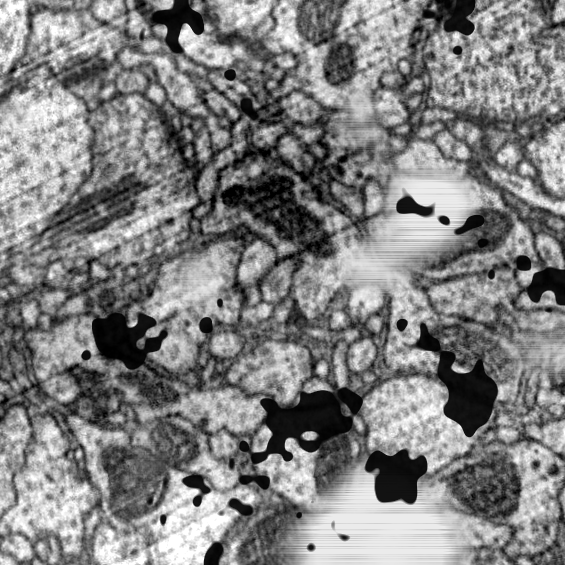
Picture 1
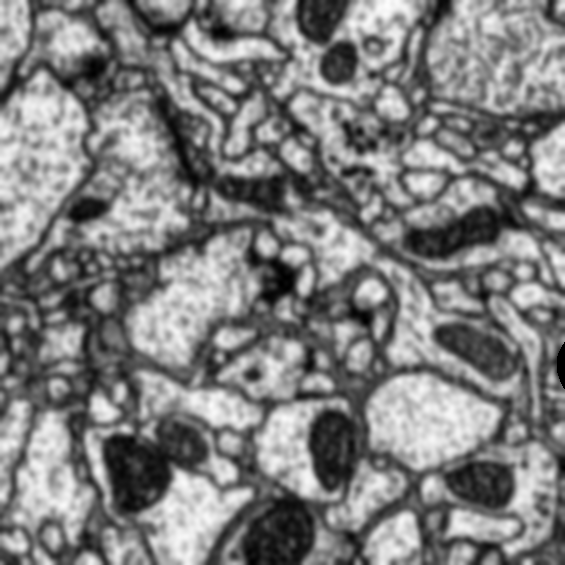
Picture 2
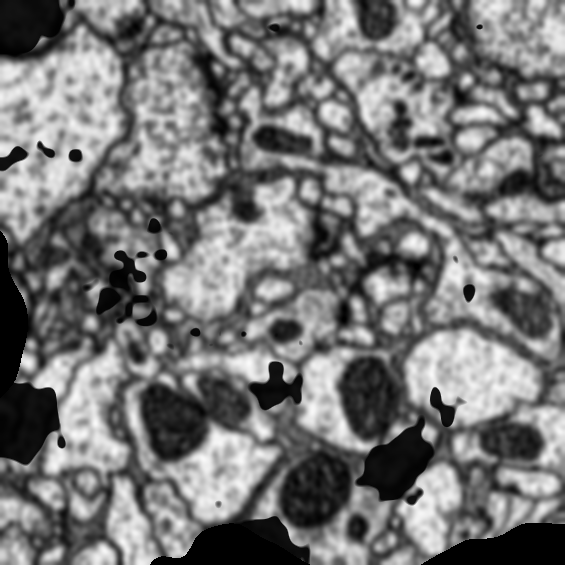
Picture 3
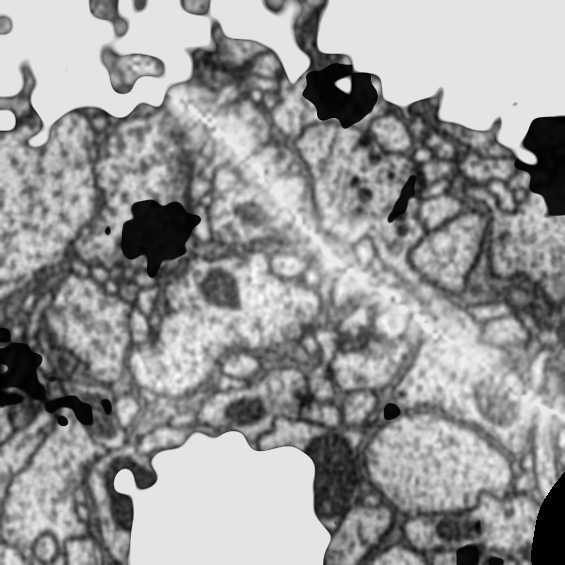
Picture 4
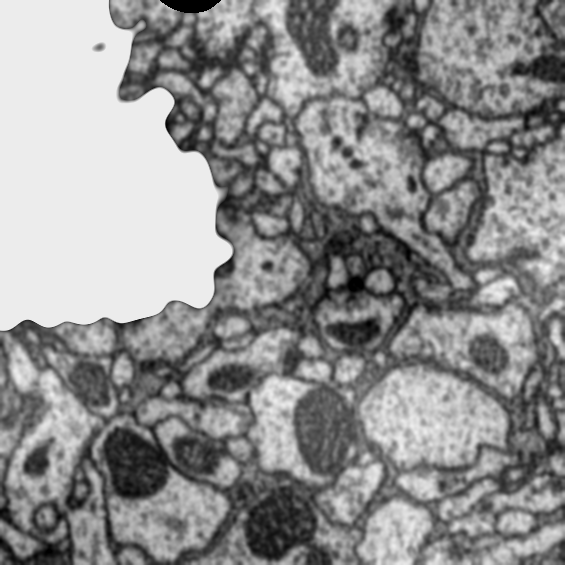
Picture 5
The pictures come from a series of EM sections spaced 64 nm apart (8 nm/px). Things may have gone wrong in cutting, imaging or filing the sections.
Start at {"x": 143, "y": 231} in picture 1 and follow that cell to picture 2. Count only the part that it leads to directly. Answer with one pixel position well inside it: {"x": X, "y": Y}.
{"x": 139, "y": 201}

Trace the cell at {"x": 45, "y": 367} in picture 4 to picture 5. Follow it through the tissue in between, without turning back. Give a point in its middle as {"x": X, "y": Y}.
{"x": 88, "y": 377}

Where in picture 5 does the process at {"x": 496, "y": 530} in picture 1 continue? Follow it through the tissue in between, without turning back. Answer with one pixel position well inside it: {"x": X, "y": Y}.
{"x": 512, "y": 522}

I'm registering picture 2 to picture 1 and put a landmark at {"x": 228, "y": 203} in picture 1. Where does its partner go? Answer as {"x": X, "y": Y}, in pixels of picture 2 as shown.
{"x": 230, "y": 199}

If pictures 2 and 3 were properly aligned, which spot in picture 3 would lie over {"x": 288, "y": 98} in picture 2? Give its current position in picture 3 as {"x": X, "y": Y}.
{"x": 330, "y": 53}

